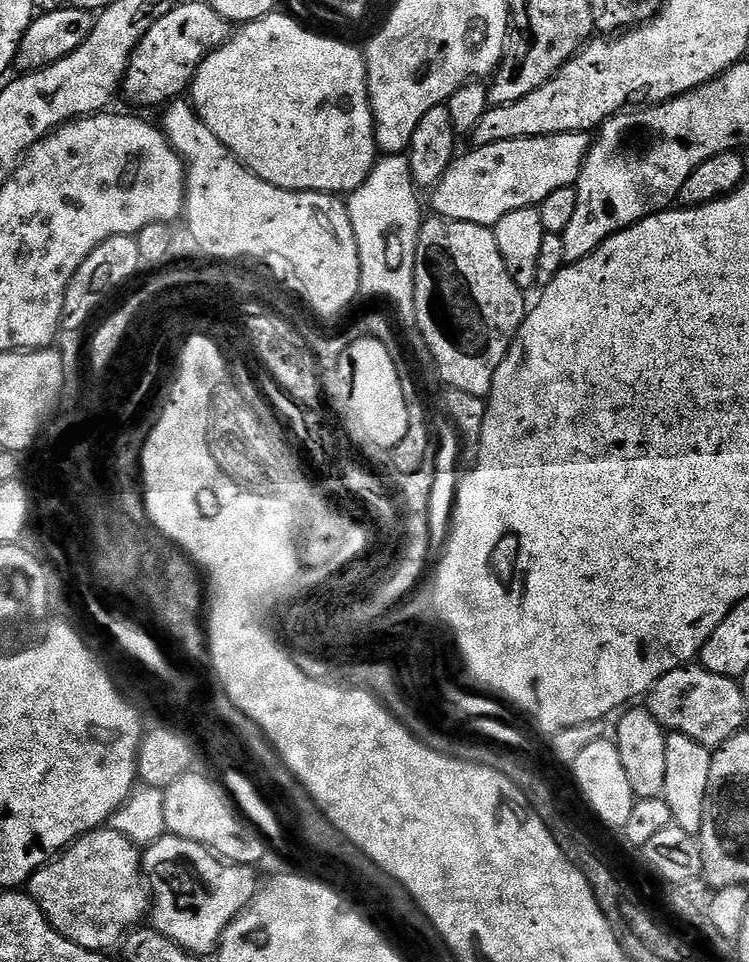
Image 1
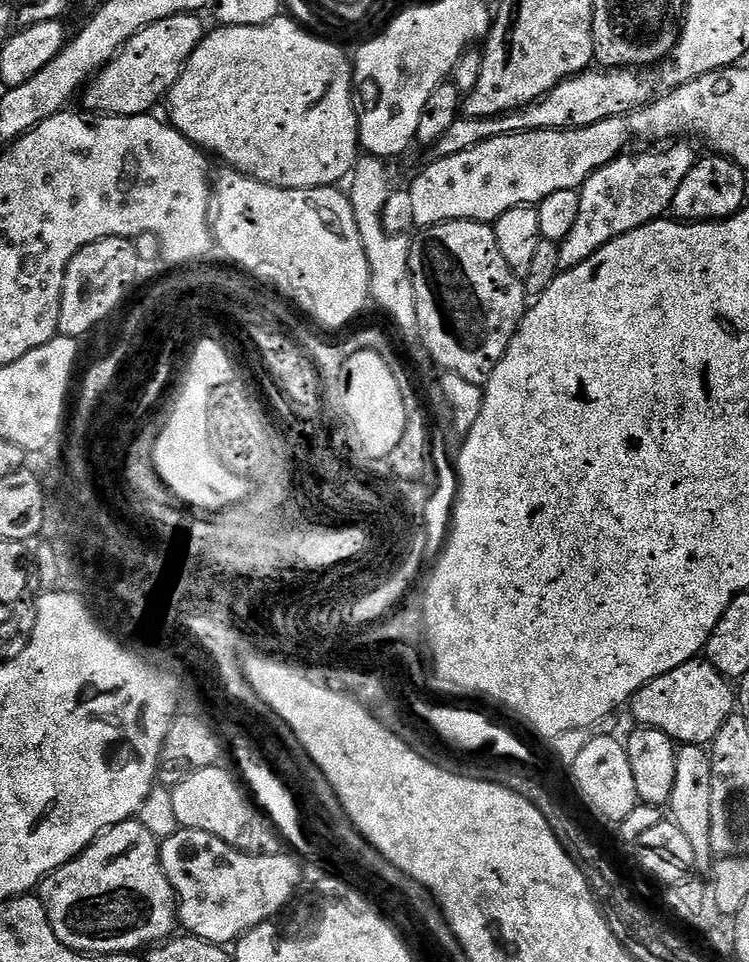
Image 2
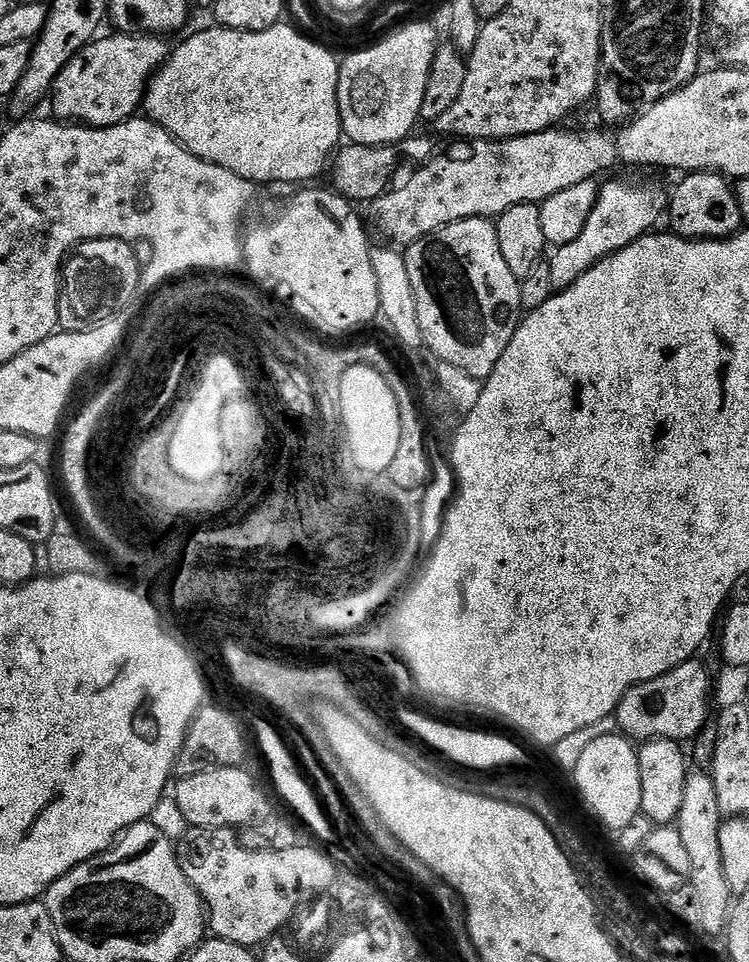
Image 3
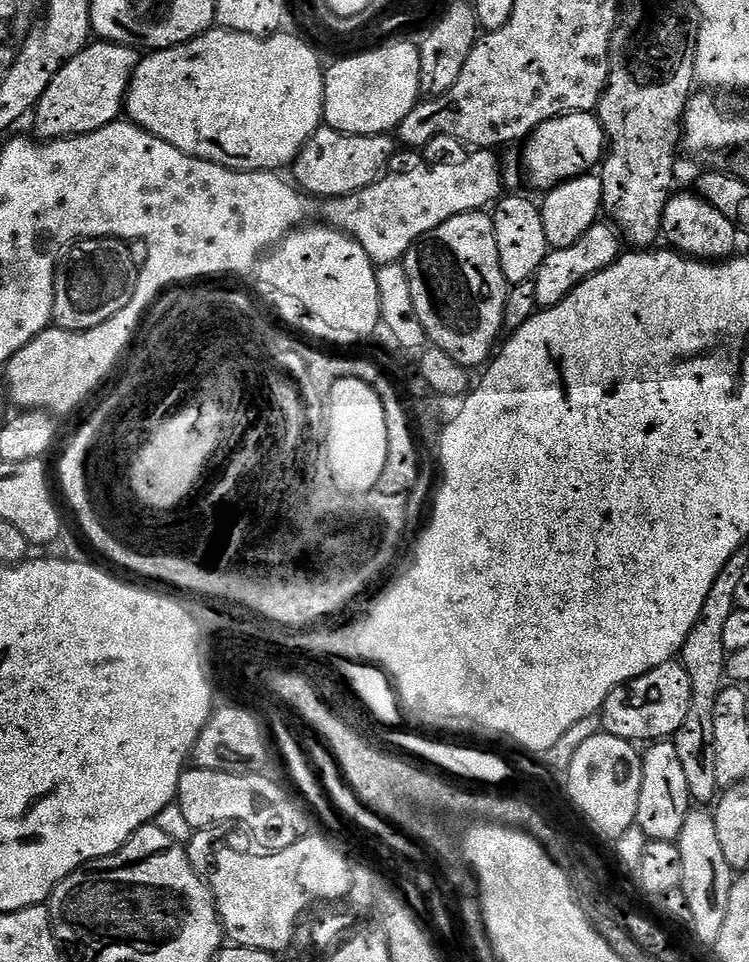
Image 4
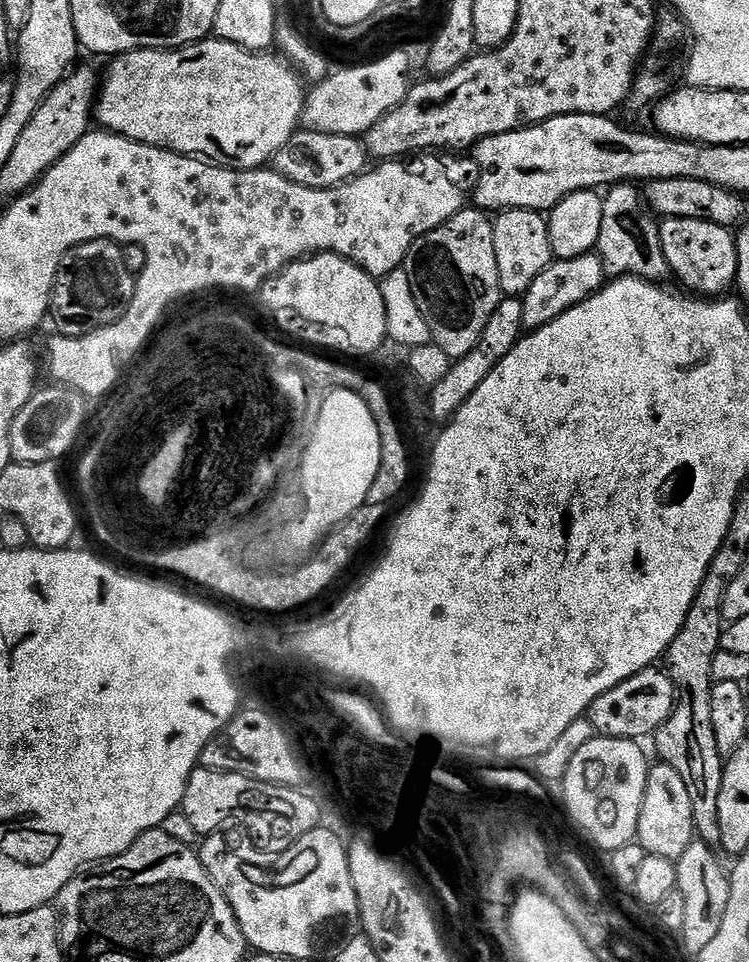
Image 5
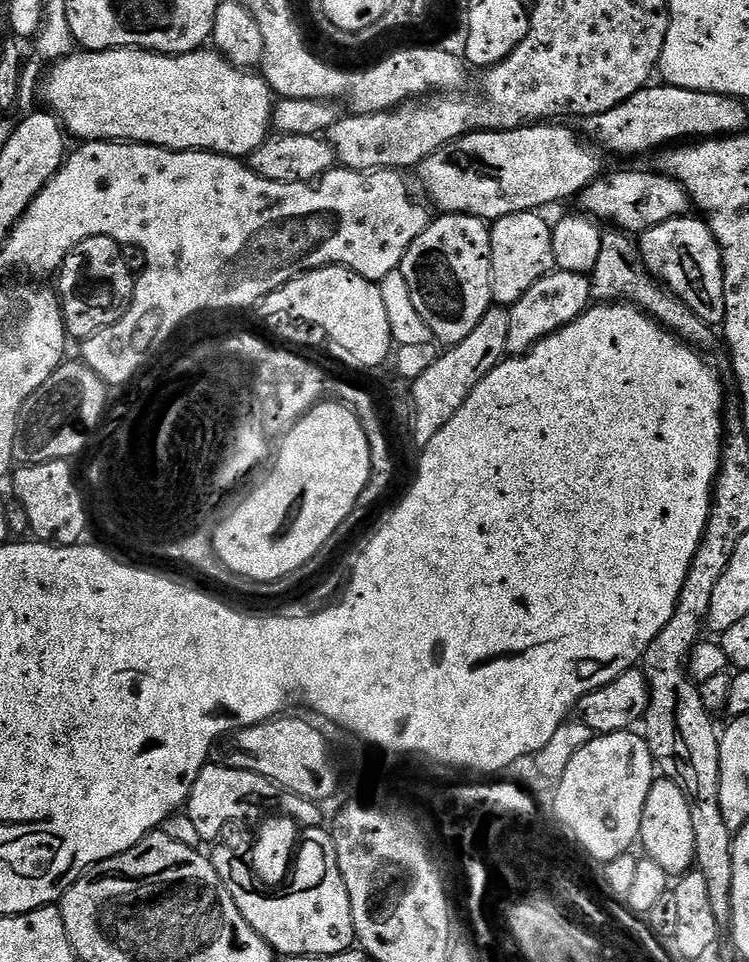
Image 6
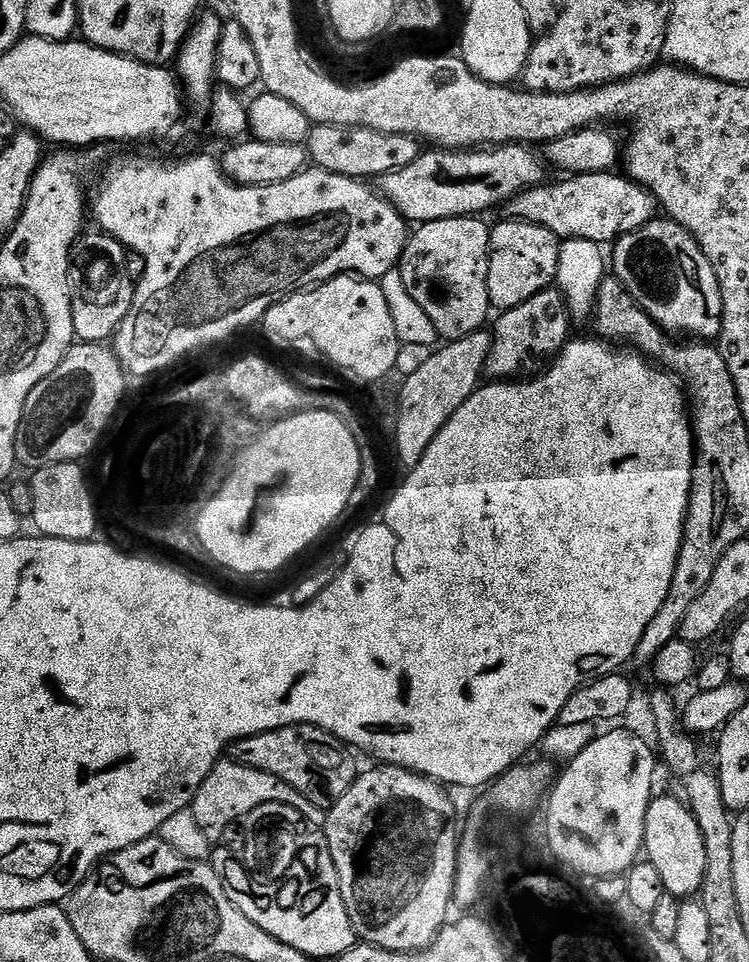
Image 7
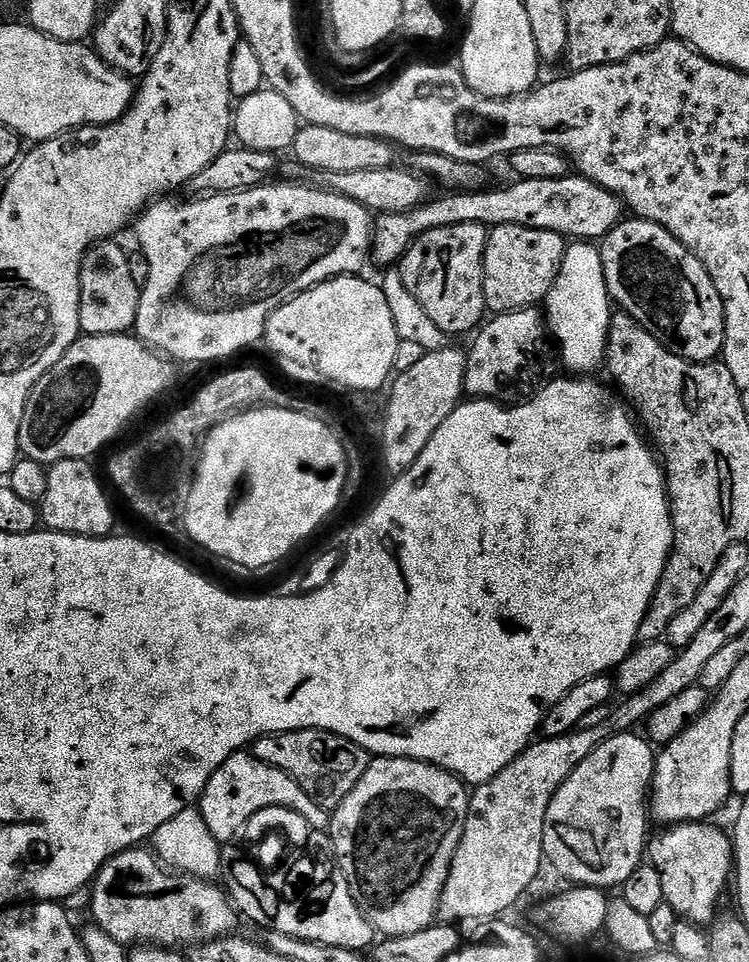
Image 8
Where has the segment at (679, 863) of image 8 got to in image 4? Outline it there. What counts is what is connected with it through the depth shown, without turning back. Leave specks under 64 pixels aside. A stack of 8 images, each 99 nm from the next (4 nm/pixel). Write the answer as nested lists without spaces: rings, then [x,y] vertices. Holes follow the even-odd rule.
[[[652,742],[647,745],[648,753],[642,756],[642,790],[638,794],[638,810],[635,827],[642,829],[649,840],[679,841],[684,825],[684,817],[690,811],[690,797],[686,786],[686,774],[682,762],[678,762],[678,750],[672,742]]]

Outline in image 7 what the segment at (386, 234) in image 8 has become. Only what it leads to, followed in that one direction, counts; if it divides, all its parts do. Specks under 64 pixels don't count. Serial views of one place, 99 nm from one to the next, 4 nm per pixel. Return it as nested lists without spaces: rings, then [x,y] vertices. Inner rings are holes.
[[[619,171],[556,179],[560,180],[553,184],[535,184],[519,192],[508,201],[507,215],[513,220],[525,220],[534,226],[542,226],[559,236],[561,241],[585,240],[601,246],[611,245],[620,237],[657,219],[658,205],[650,190],[629,180],[627,175]]]

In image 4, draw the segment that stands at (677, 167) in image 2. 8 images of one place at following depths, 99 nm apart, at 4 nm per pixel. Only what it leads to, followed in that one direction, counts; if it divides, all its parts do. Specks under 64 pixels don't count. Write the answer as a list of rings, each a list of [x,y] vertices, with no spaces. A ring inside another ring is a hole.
[[[608,222],[593,224],[590,230],[586,230],[586,234],[582,234],[582,238],[578,238],[578,242],[574,242],[574,246],[549,251],[534,277],[537,309],[558,306],[558,302],[569,296],[583,280],[589,280],[595,272],[601,272],[616,263],[621,252],[622,241],[615,227]]]

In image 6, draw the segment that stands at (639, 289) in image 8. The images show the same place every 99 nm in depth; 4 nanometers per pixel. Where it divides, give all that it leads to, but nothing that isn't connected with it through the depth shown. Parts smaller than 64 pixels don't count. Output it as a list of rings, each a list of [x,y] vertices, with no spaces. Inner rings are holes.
[[[695,215],[680,216],[677,220],[662,222],[662,226],[654,226],[650,230],[639,233],[638,247],[640,259],[648,273],[656,277],[672,295],[678,297],[702,322],[713,326],[723,325],[724,322],[724,263],[718,242],[708,229],[707,223]]]

